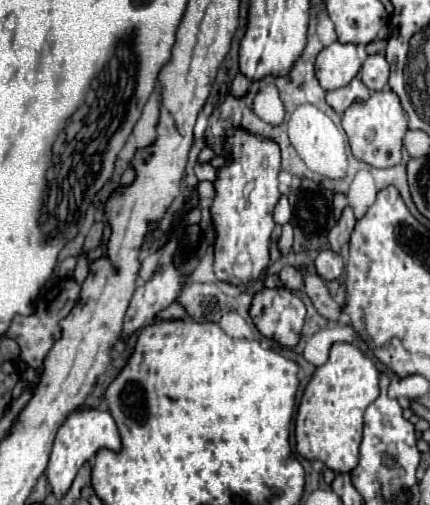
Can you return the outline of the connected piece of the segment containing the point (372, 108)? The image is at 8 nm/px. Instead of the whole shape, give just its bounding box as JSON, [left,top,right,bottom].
[343,88,407,168]

